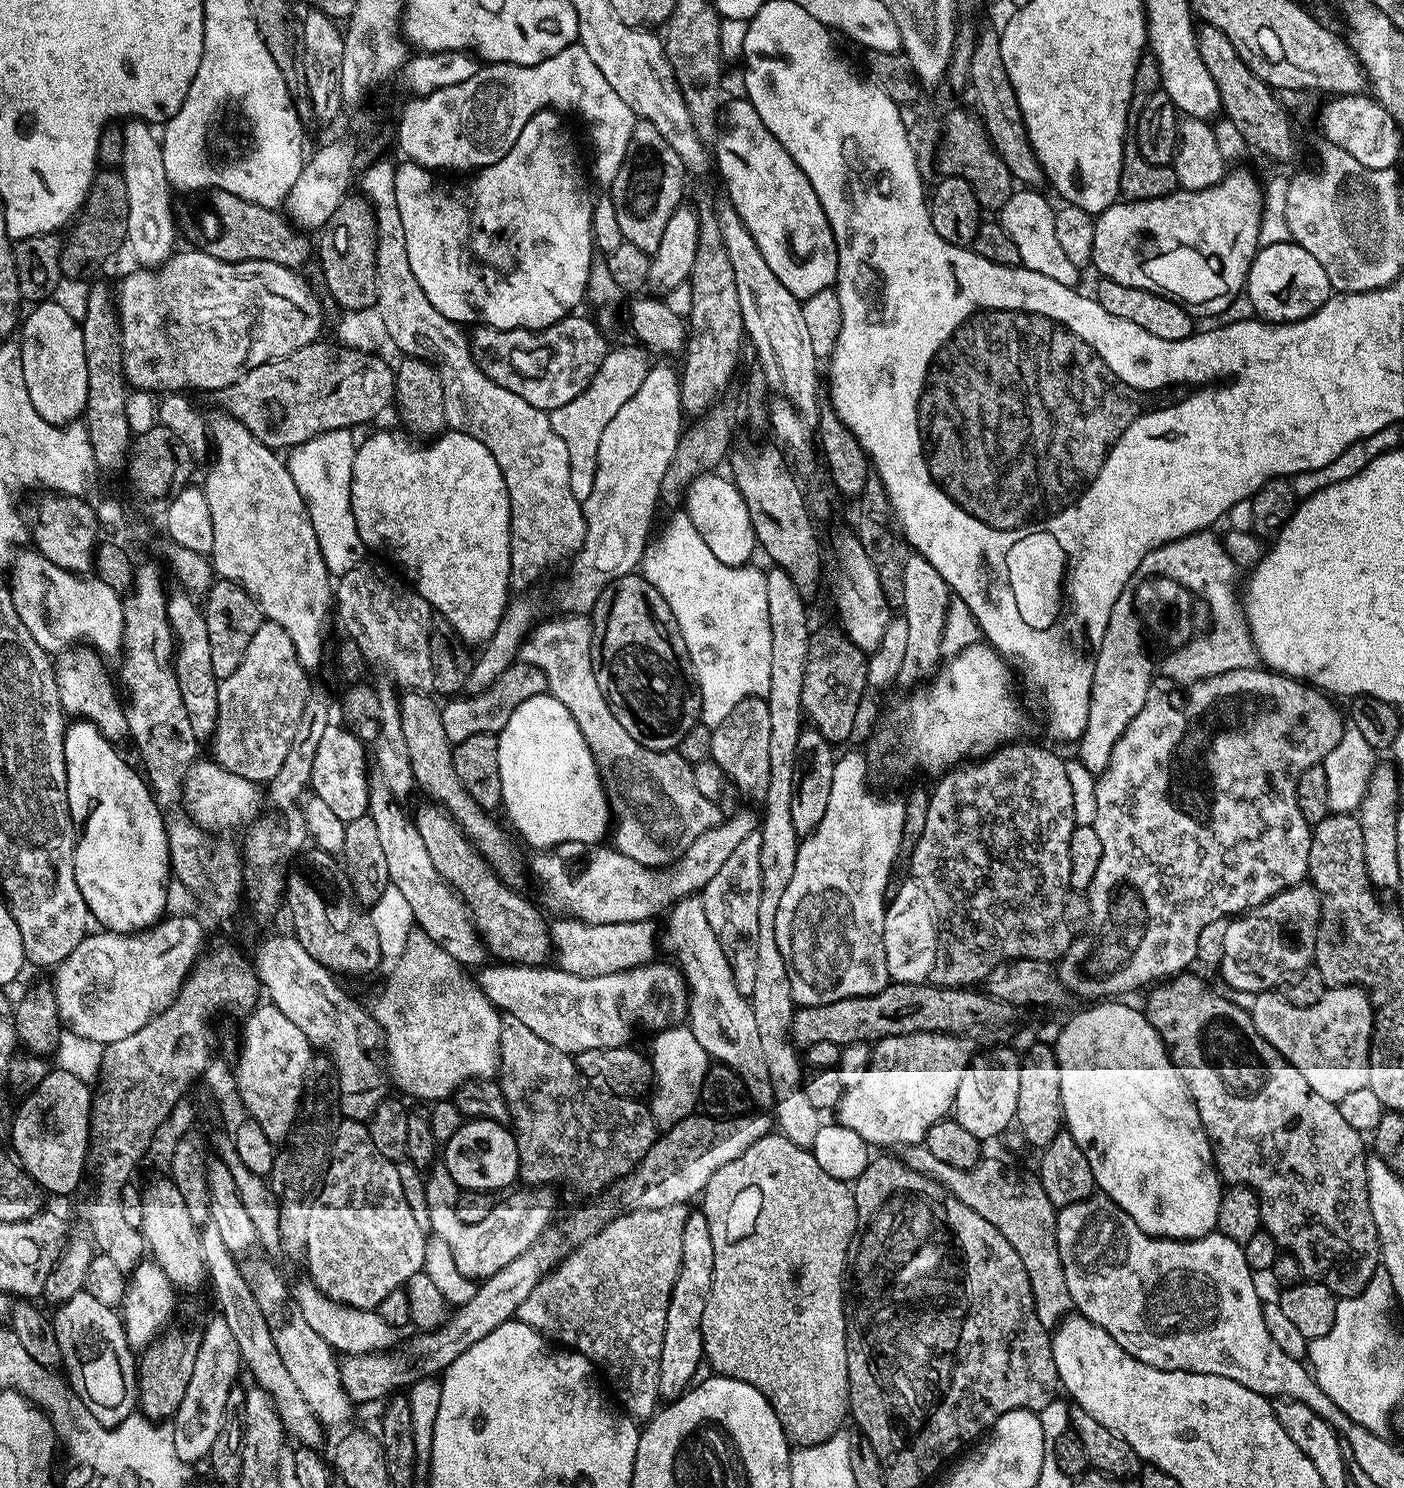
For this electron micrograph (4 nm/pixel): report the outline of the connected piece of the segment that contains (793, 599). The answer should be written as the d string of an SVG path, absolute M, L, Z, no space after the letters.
M772 566L765 571L766 578L766 602L768 604L768 612L770 614L770 690L766 697L769 706L771 719L771 735L770 735L770 786L766 790L766 798L762 801L762 808L764 808L764 816L762 812L762 819L758 824L758 831L762 838L762 852L760 854L760 861L762 862L762 899L758 901L758 924L768 924L768 916L772 916L772 912L778 914L778 907L776 907L776 896L782 896L785 892L786 886L790 882L790 878L796 869L796 859L798 858L798 850L800 849L801 837L796 835L794 830L794 822L790 822L790 798L794 794L794 782L796 781L796 761L798 759L798 742L800 741L800 733L802 727L805 725L806 717L804 714L804 707L802 706L802 678L806 674L806 662L808 661L808 638L810 635L810 627L808 628L808 608L806 605L806 597L798 594L798 586L794 586L794 578L790 578L790 574L786 574L786 570Z

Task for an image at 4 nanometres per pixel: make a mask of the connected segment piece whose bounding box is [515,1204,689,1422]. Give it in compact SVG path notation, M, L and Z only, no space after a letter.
M675 1204L617 1216L597 1236L576 1247L557 1268L540 1280L538 1286L530 1290L530 1298L518 1306L515 1314L515 1319L542 1333L545 1340L582 1353L603 1375L605 1372L607 1383L616 1387L615 1399L637 1422L651 1420L658 1411L658 1366L666 1334L666 1312L682 1266L682 1230L686 1230L688 1213L685 1205Z

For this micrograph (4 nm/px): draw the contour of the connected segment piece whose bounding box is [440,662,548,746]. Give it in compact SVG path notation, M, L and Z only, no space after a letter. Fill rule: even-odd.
M514 662L489 688L457 695L441 707L442 727L446 730L446 738L450 738L450 742L455 746L466 742L466 738L474 734L498 734L504 729L506 722L510 722L510 714L514 714L514 710L518 710L518 706L522 706L526 698L543 696L547 692L546 674L542 674L542 670L523 662Z

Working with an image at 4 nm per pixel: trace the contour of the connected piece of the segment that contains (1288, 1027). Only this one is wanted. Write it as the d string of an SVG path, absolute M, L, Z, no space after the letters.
M1328 988L1321 994L1320 1000L1314 1002L1314 1006L1305 1008L1294 1006L1276 990L1261 992L1253 1000L1256 1001L1250 1004L1250 1011L1254 1026L1262 1034L1262 1038L1266 1038L1266 1042L1270 1042L1270 1046L1283 1054L1300 1071L1302 1078L1310 1082L1310 1090L1322 1094L1322 1098L1339 1102L1346 1098L1346 1094L1354 1094L1354 1090L1368 1087L1374 1007L1363 988Z

